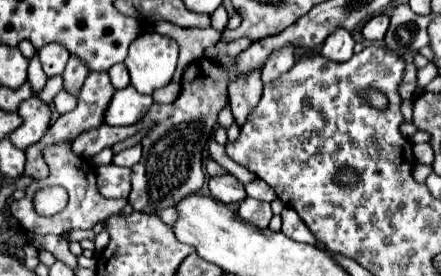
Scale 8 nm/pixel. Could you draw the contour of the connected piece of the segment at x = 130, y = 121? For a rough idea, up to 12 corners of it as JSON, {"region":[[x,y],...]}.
{"region":[[132,85],[114,93],[104,123],[134,125],[152,105]]}

